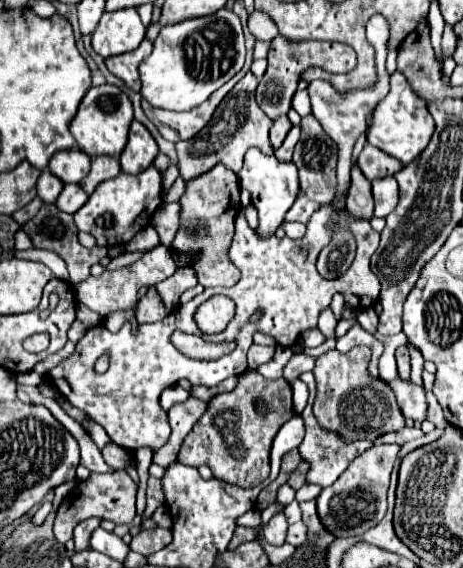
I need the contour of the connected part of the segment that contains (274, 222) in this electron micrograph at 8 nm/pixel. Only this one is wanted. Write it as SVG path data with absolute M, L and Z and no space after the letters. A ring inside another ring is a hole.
M250 149L244 157L244 167L238 173L238 181L240 181L240 187L250 191L252 203L258 209L260 223L258 223L256 233L264 239L270 237L280 227L280 223L284 221L284 215L288 213L288 209L292 207L292 203L298 195L296 165L294 163L282 163L274 155L264 155L262 151ZM270 171L272 171L272 175L270 175Z

